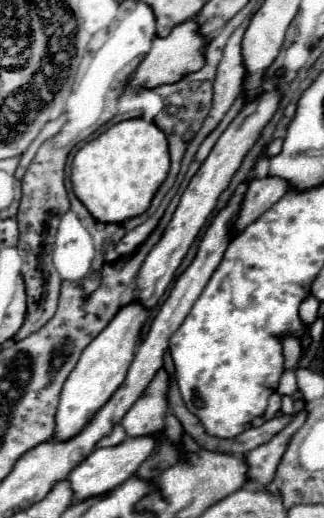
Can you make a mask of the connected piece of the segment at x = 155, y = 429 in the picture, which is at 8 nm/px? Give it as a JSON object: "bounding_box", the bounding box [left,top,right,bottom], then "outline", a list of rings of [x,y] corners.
{"bounding_box":[121,368,169,440],"outline":[[[161,368],[143,396],[129,408],[129,412],[123,416],[121,426],[125,428],[127,436],[131,438],[141,438],[141,436],[153,436],[155,440],[161,440],[161,430],[163,430],[163,420],[169,410],[167,404],[167,386],[169,386],[169,376]]]}

